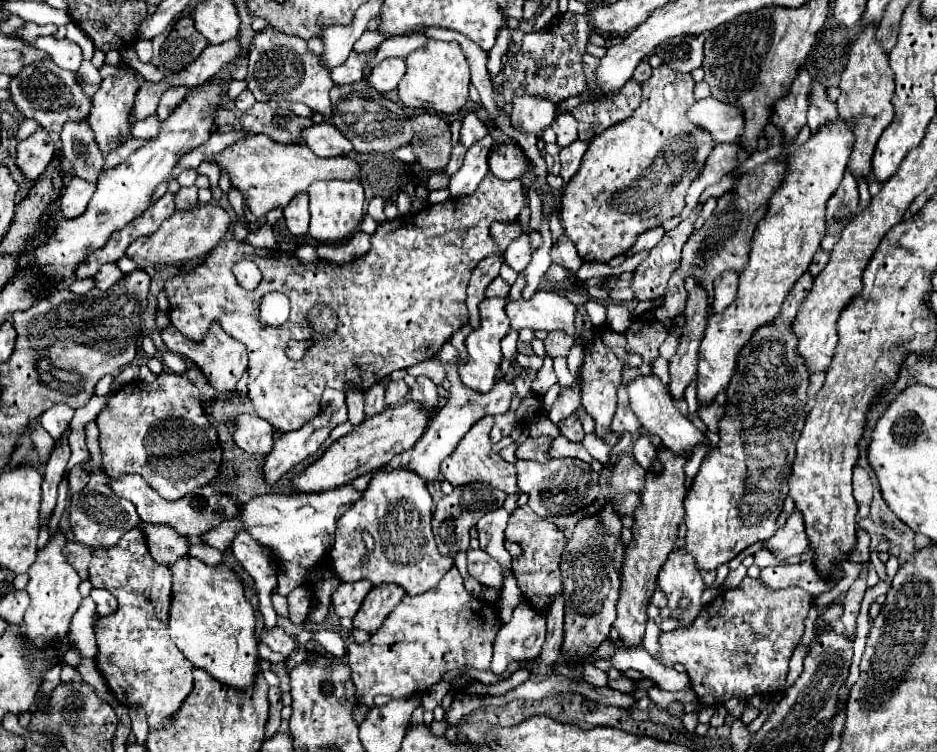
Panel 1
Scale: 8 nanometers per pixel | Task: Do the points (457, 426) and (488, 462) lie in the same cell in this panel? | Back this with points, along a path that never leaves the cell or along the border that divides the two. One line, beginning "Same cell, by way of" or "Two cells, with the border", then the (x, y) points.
Two cells, with the border (447, 457), (454, 452), (460, 440), (468, 433), (468, 430), (472, 429), (473, 423), (480, 421), (480, 418), (485, 416)

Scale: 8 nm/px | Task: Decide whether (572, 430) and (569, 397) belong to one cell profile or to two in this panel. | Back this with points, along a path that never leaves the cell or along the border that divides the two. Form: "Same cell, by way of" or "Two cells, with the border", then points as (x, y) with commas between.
Two cells, with the border (558, 425), (562, 420), (565, 420), (566, 418), (569, 418), (571, 415), (573, 415)

